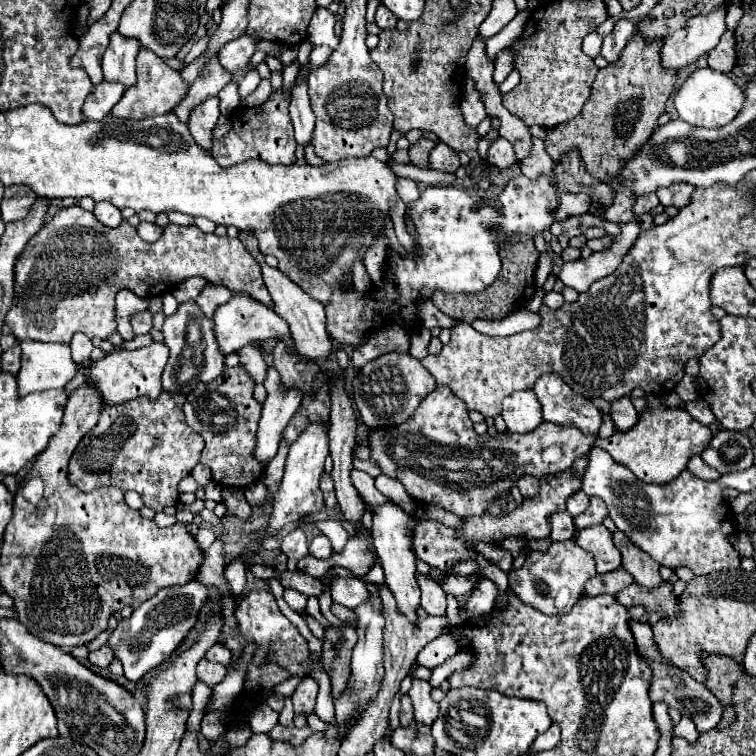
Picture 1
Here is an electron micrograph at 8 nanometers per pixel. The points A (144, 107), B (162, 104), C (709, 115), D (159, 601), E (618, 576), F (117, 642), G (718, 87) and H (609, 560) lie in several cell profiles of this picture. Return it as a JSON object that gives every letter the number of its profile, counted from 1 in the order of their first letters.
{"A":1,"B":1,"C":2,"D":3,"E":4,"F":3,"G":2,"H":5}

